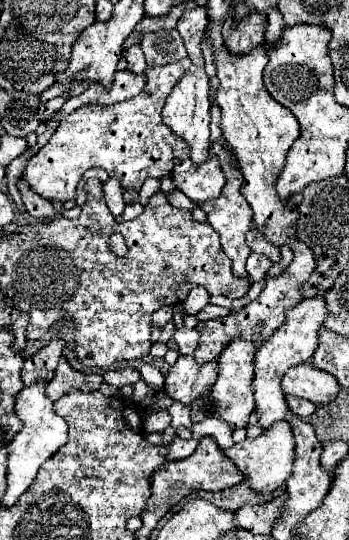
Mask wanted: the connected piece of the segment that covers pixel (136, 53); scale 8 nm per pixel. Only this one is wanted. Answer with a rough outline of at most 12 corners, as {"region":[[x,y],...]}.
{"region":[[132,46],[126,52],[128,70],[142,74],[146,68],[140,46]]}

